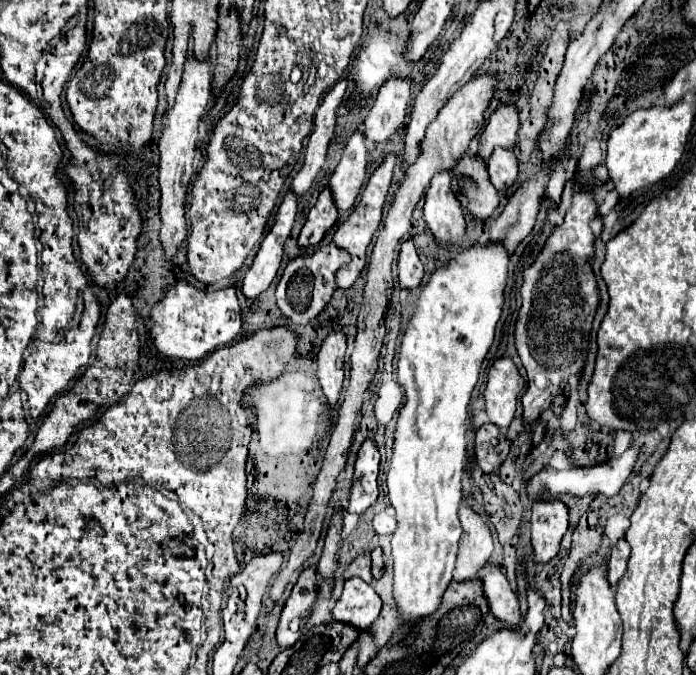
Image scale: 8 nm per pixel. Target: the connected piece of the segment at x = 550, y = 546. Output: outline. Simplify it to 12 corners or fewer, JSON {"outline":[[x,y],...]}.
{"outline":[[557,499],[531,509],[533,563],[549,563],[567,533]]}

